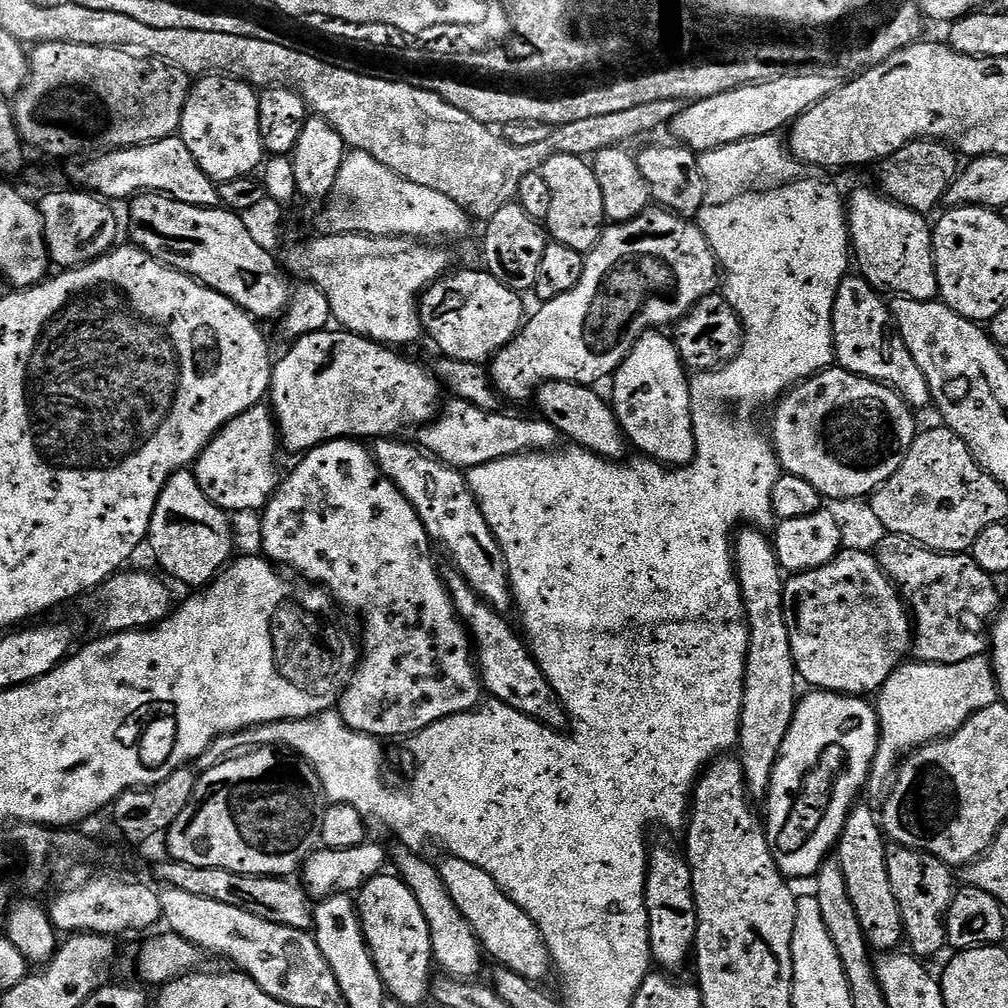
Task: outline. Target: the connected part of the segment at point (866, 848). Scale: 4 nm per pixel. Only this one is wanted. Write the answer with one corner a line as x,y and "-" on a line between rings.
863,802
857,803
848,813
838,845
838,859
846,878
846,890
854,910
858,912
858,922
862,922
862,930
869,945
873,949
896,950
904,940
904,923
894,890
890,886
890,874
886,870
887,857
886,837
877,813
875,816

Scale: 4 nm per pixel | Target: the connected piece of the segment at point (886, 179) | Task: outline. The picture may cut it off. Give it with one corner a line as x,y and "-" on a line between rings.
930,138
913,141
879,165
880,178
889,199
912,211
928,214
943,194
945,196
958,167
953,154
940,144
943,143

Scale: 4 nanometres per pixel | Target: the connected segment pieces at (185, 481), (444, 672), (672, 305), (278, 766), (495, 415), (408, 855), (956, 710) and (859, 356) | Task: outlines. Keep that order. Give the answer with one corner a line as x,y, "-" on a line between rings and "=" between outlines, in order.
181,470
168,479
167,486
156,503
152,521
148,527
148,540
156,547
156,556
160,564
169,572
169,577
177,576
184,584
193,584
193,589
199,590
212,583
217,575
224,571
226,565
233,559
232,532
228,529
229,513
219,508
213,500
200,488
196,481
196,473
192,470
=
356,438
343,440
327,440
324,444
303,453
296,464
296,469
289,476
285,475
276,486
275,494
268,500
262,509
264,521
260,524
260,536
264,539
263,555
277,566
285,564
293,568
297,577
303,578
317,586
323,586
337,601
341,600
352,612
357,612
364,619
364,640
362,636
362,659
352,674
352,680
345,688
338,701
338,711
348,724
349,728
357,732
365,732
375,738
382,736
405,736
411,738
422,729
428,728
447,716
459,712
468,712
475,708
482,700
482,685
478,665
474,659
474,645
470,633
464,626
460,615
456,613
456,606
452,602
452,594
448,591
447,583
436,573
436,564
432,561
432,548
428,531
420,520
420,515
412,509
409,502
396,489
396,485
381,472
373,453
363,448
361,441
=
645,210
639,216
635,216
632,220
613,223
612,228
605,227
600,233
599,240
592,247
592,251
584,256
584,269
582,270
582,278
578,282
576,288
572,288
566,294
555,296
552,300
543,301
539,305
540,312
531,313
530,319
516,333
516,337
509,341
504,348
501,348
490,361
490,377
495,387
495,391
501,397
509,396
512,400
520,400
528,391
531,393
541,382
545,380
569,380
571,384
587,384
595,385
595,380
611,377
619,368
620,363
624,361
625,355
629,348
632,347
634,341
643,336
649,330
660,330
669,324
675,325
681,317
685,316
690,309
699,302
701,298
709,295
713,291
712,288
718,284
718,265
716,257
713,256
712,250
708,245
703,233
691,219
685,218
683,215
677,214
671,210
=
256,746
253,752
244,752
233,760
224,760
216,764
205,776
199,777
195,792
192,793
190,802
178,814
178,818
168,827
166,833
166,852
177,864
189,864
195,868
225,868
231,872
241,872
251,876
282,876
285,878
293,875
292,871
299,869
304,861
316,851
321,843
320,820
324,816
326,799
323,790
323,782
319,775
303,756
297,755
291,750
281,750
276,746
=
452,398
442,412
443,408
423,429
425,432
421,434
419,443
437,460
443,460
457,470
477,468
480,464
489,464
507,456
540,454
557,447
556,428
543,418
527,420
524,416
507,416
504,410
484,412
470,401
459,398
=
404,852
397,858
396,864
399,875
413,890
414,897
418,900
422,908
422,913
429,923
430,934
432,935
432,955
435,963
445,968
443,970
449,977
455,978
476,978
480,972
480,967
486,961
486,953
481,945
476,931
470,926
470,922
458,910
455,901
450,894
442,878
439,867
435,863
423,860
420,856
415,856
412,852
=
984,658
958,662
957,664
901,663
896,671
888,676
874,700
876,719
880,722
880,744
876,748
875,763
882,771
891,773
901,758
914,752
924,744
951,736
982,707
980,696
988,696
997,691
996,679
989,661
=
859,275
841,279
832,301
830,342
839,369
886,384
891,381
892,372
896,376
903,374
904,364
895,346
888,344
888,312
875,295
880,297

